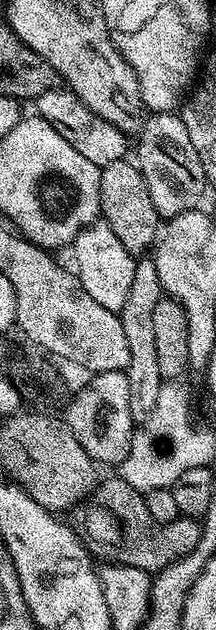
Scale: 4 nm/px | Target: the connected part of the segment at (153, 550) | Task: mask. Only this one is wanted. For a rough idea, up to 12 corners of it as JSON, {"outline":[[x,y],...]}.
{"outline":[[101,479],[99,503],[116,516],[119,563],[155,574],[178,562],[174,522],[150,518],[144,496]]}

